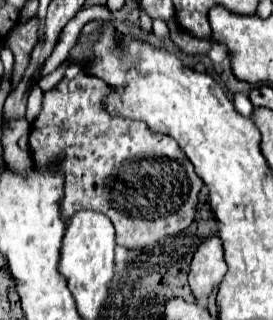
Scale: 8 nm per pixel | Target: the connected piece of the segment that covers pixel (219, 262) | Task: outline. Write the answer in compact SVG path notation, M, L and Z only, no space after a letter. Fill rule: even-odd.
M210 236L196 248L188 274L190 288L200 304L206 304L208 294L218 288L224 274L226 262L222 242L218 236Z

